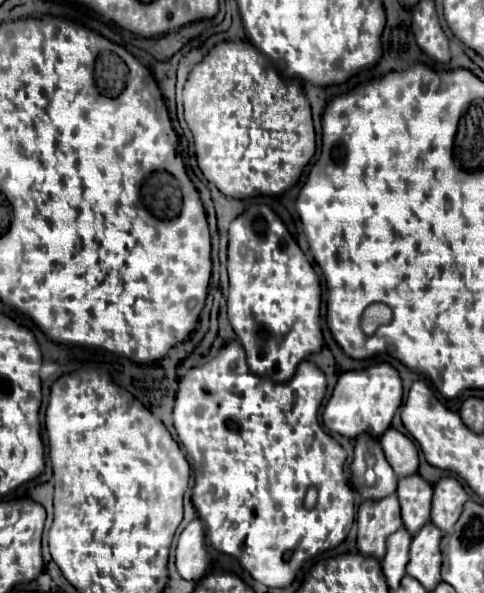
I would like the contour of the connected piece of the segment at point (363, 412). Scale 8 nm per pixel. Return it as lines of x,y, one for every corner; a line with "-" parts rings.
378,363
360,371
344,371
338,377
330,401
324,407
322,423
326,425
326,429
346,437
356,437
360,433
380,437
390,427
392,417
400,407
400,403
402,403
402,381
398,371
390,363

